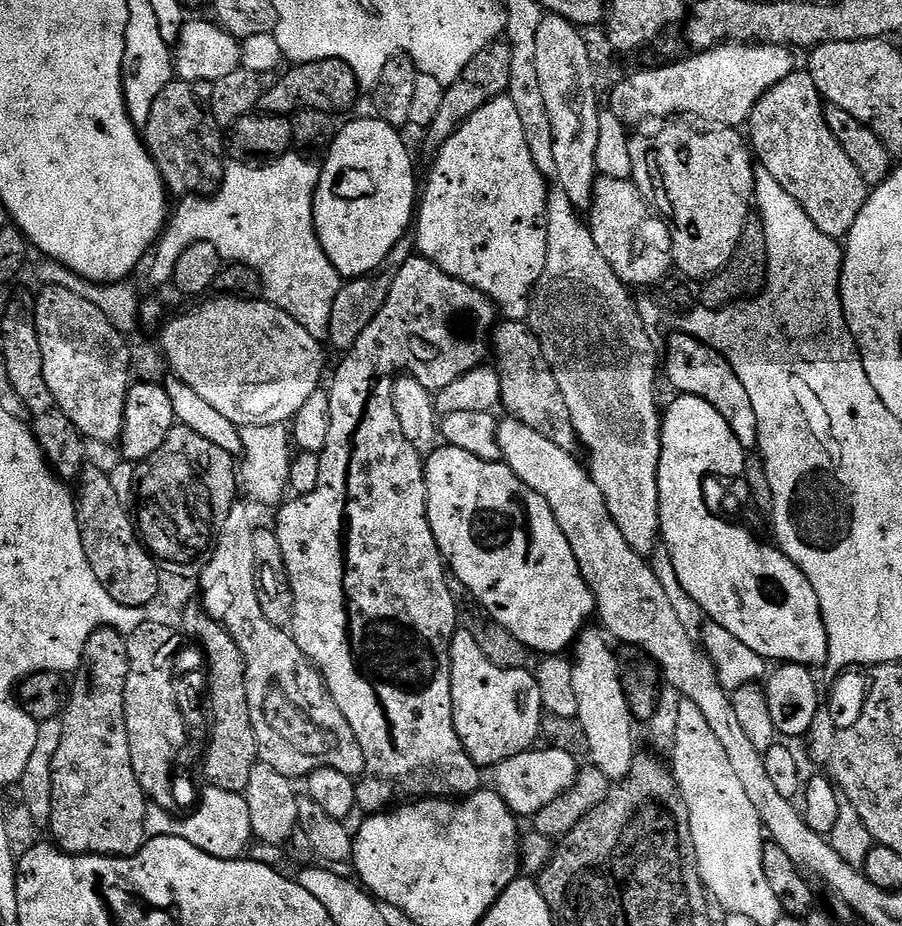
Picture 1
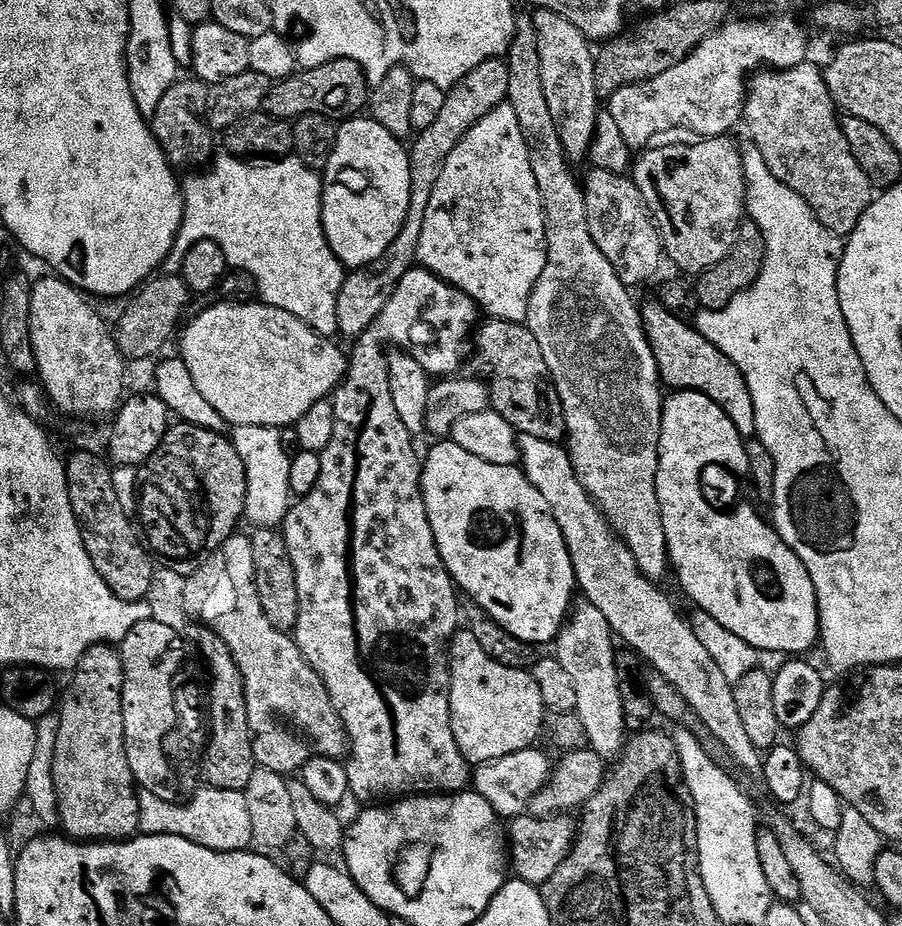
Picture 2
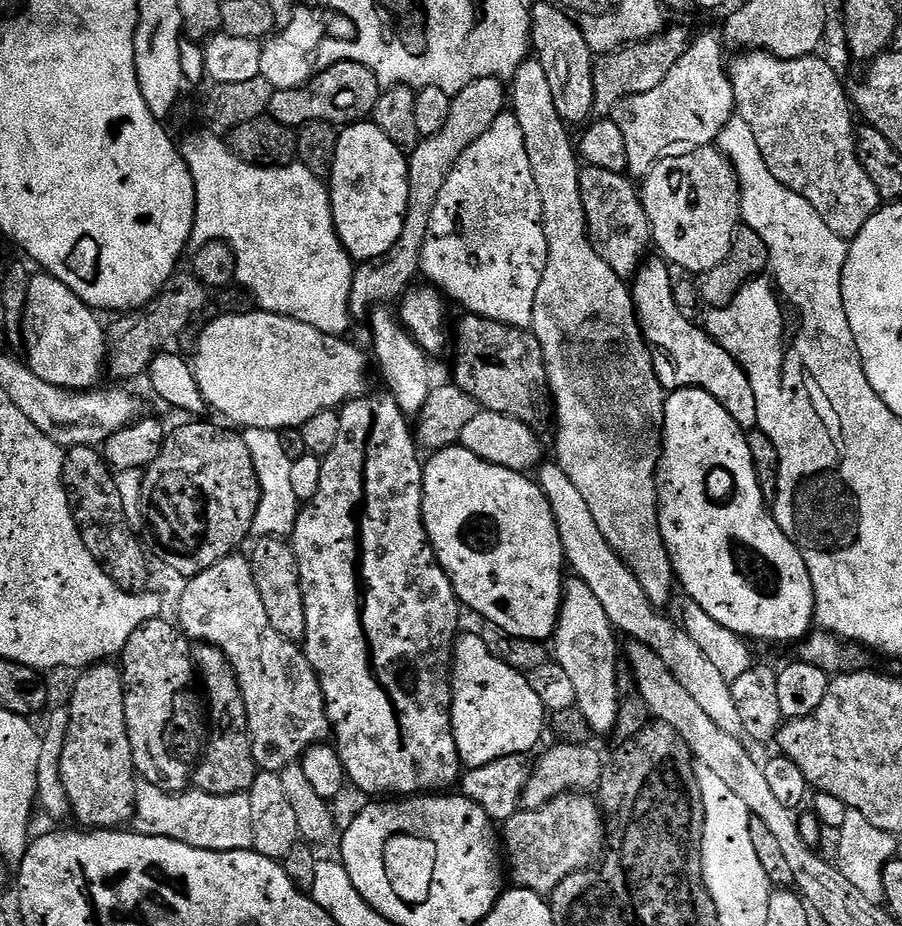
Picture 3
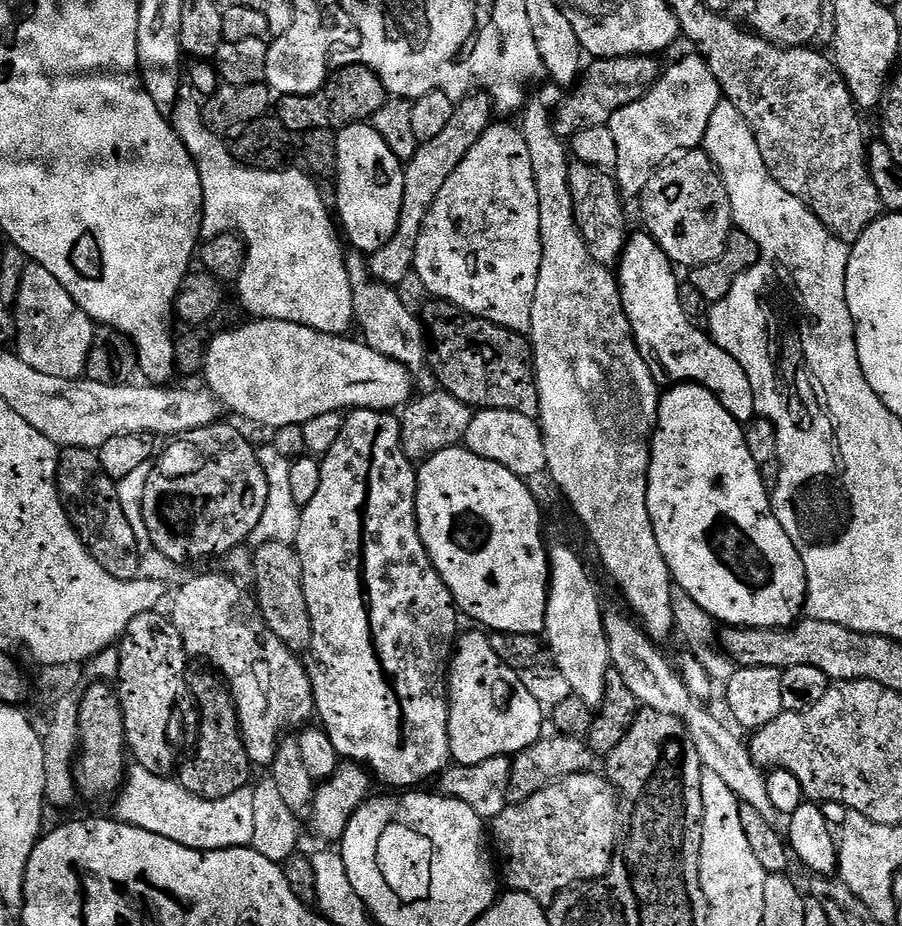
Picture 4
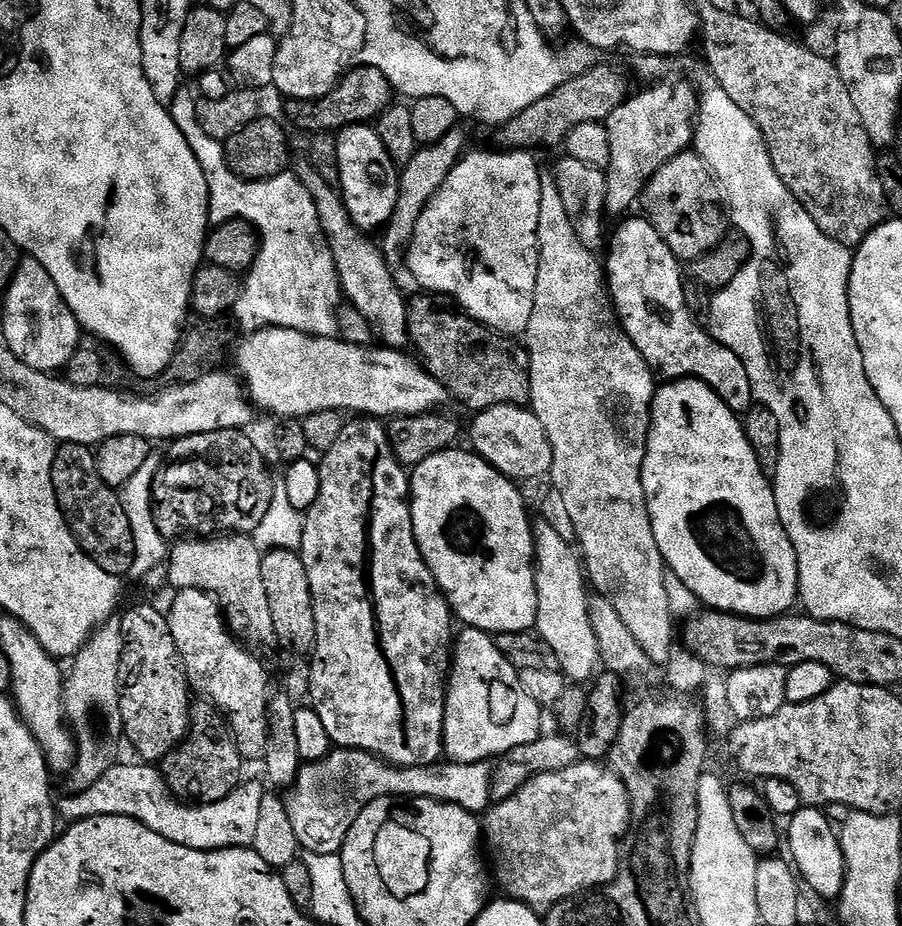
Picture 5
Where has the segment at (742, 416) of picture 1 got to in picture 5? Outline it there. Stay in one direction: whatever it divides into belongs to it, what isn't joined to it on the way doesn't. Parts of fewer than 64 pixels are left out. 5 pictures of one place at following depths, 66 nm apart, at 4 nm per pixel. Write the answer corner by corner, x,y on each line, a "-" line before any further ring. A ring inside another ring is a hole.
624,218
617,223
620,225
613,236
611,233
606,248
608,291
612,294
612,305
616,307
624,333
638,347
659,379
668,382
698,379
713,388
732,412
747,413
753,407
754,397
742,360
717,342
705,327
703,330
703,325
687,308
681,261
677,260
670,246
666,246
662,234
658,234
647,218
632,219

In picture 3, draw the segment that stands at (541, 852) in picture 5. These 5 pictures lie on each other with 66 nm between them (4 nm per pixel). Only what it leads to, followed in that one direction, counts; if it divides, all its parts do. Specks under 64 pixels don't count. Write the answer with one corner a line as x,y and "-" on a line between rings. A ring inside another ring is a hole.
564,792
558,798
554,798
550,802
546,802
546,806
538,806
536,810
518,810
510,817
509,820
503,821
502,824
502,852
506,857
506,872
512,875
511,883
517,888
529,888
531,892
539,892
541,894
551,894
554,889
566,877
575,872
582,872
591,869
597,863
598,857
603,853
606,847
606,825
600,810
599,803
595,799
591,800
591,795
582,792

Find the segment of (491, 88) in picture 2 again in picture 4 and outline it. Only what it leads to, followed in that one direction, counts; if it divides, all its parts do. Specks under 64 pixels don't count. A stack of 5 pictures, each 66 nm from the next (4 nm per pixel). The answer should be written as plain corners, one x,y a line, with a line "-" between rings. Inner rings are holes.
472,94
456,104
450,122
446,122
446,130
438,134
438,138
430,138
419,145
417,152
404,164
404,189
402,190
402,214
398,218
398,230
394,230
394,238
386,242
378,251
367,257
368,269
373,278
384,284
400,286
407,276
411,277
416,263
416,243
422,234
422,226
450,174
458,170
462,158
470,154
470,150
482,138
482,134
494,120
492,97
487,94

